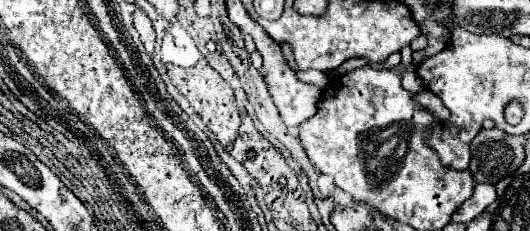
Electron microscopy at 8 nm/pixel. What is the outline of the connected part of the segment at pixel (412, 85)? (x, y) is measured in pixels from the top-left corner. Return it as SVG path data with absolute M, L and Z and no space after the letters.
M414 69L404 73L404 77L402 77L402 87L404 87L406 91L410 91L410 93L420 93L420 91L424 91L424 85L422 85L422 81L418 79L418 75L416 75Z

